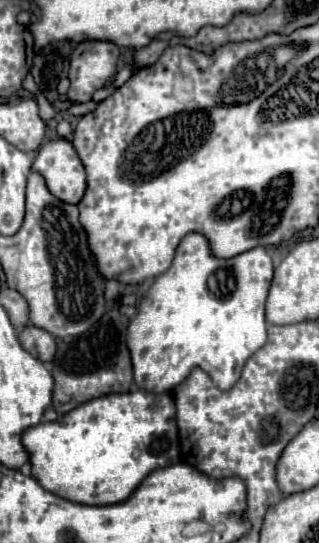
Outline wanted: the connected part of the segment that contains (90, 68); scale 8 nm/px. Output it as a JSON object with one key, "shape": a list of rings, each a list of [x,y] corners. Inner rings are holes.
{"shape":[[[82,41],[70,57],[70,103],[90,101],[94,91],[104,87],[116,75],[120,49],[110,41]]]}

